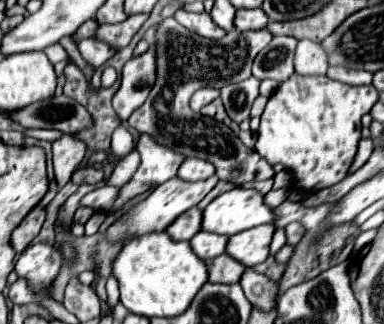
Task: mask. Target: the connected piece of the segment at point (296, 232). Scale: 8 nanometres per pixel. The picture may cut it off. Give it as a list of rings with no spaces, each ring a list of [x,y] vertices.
[[[293,222],[289,226],[285,226],[285,236],[287,236],[287,244],[297,244],[301,240],[301,236],[305,234],[304,229],[300,223]]]

